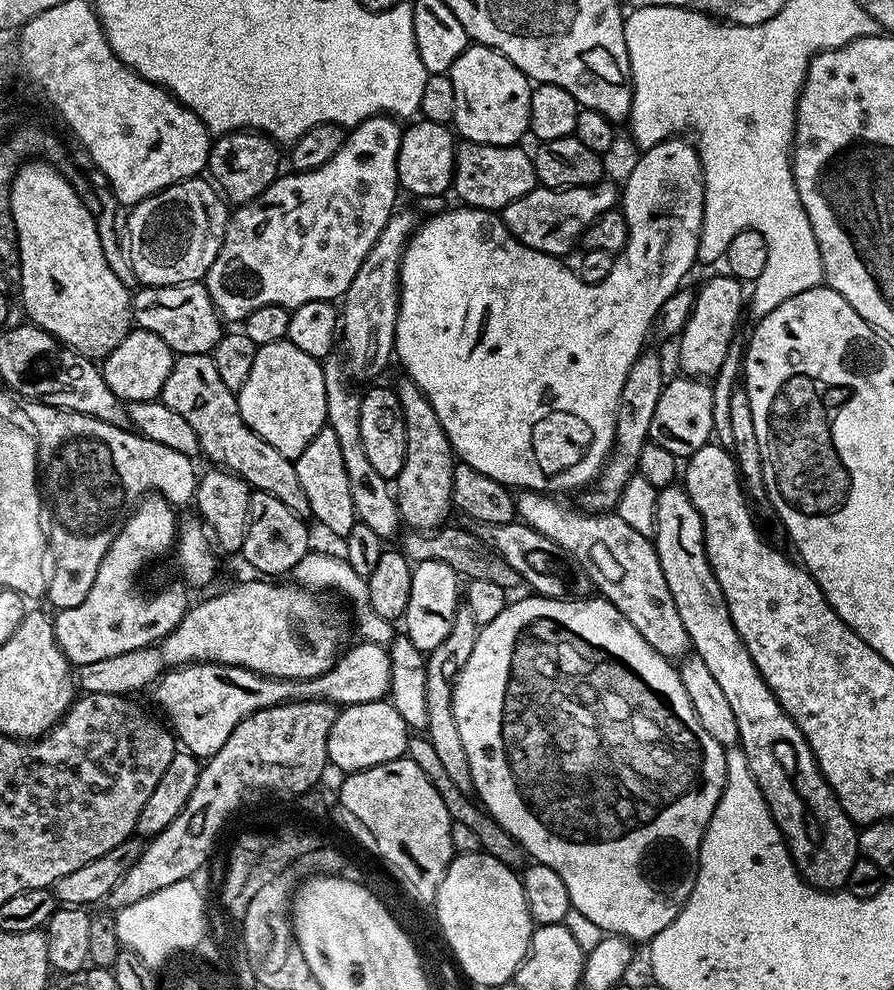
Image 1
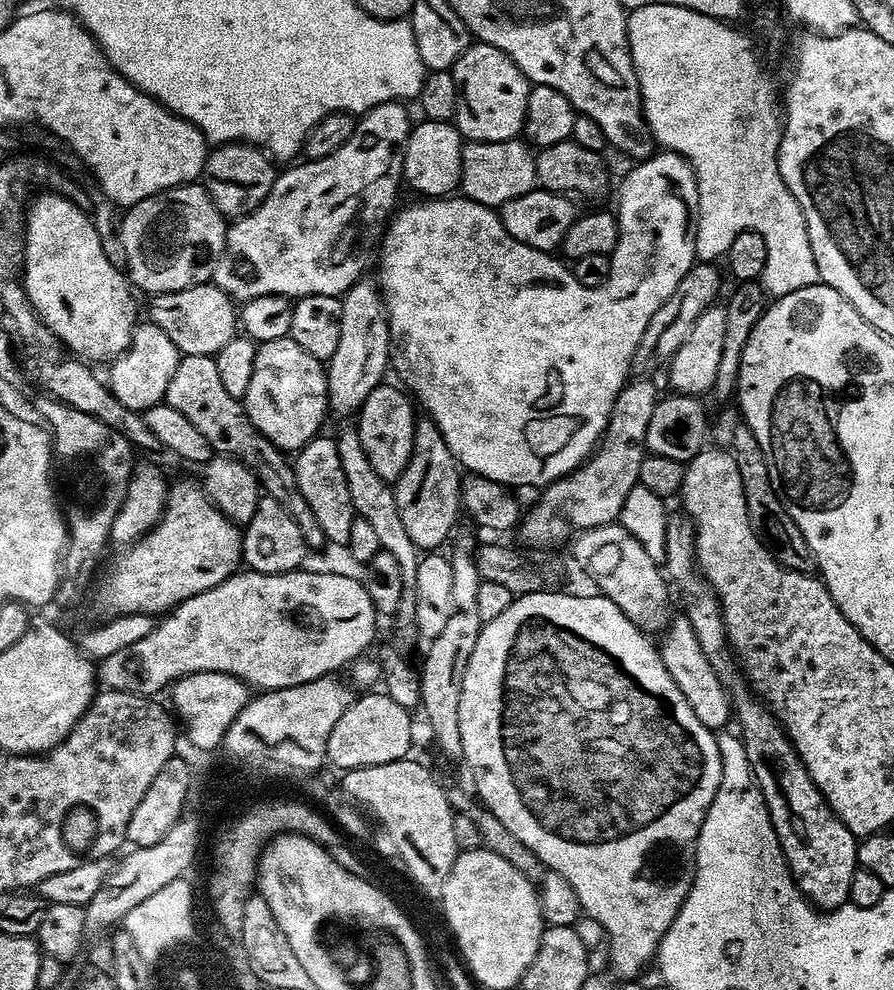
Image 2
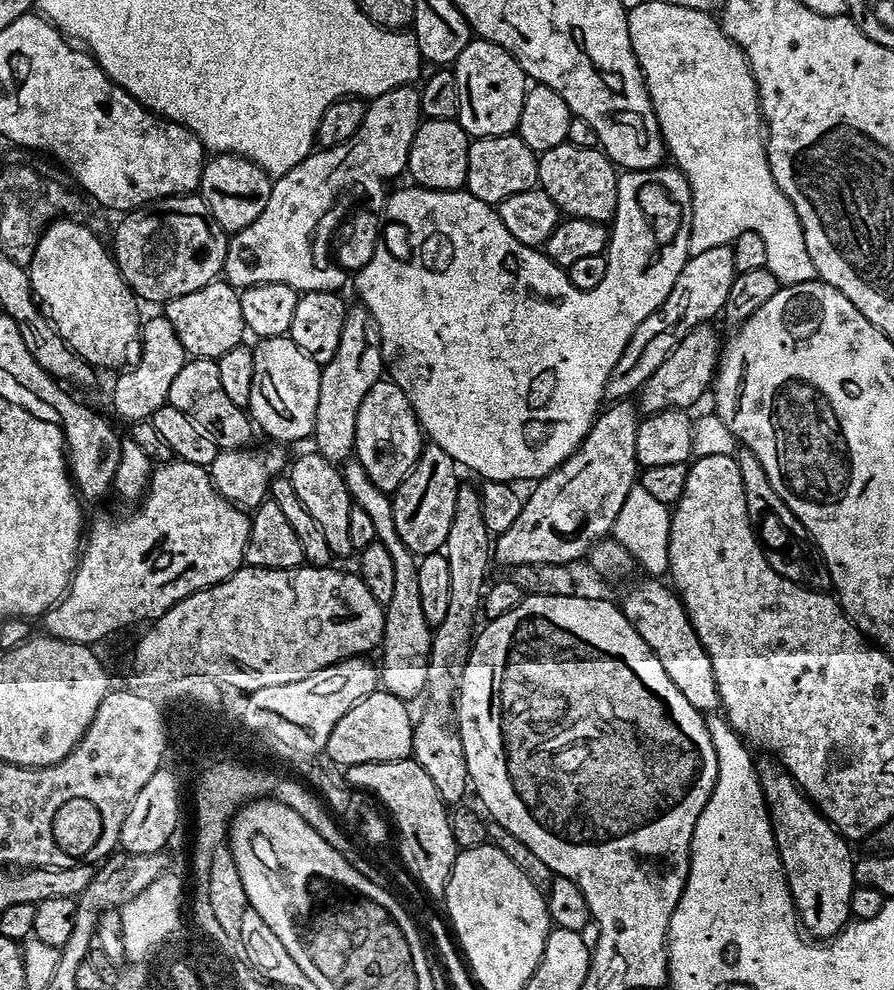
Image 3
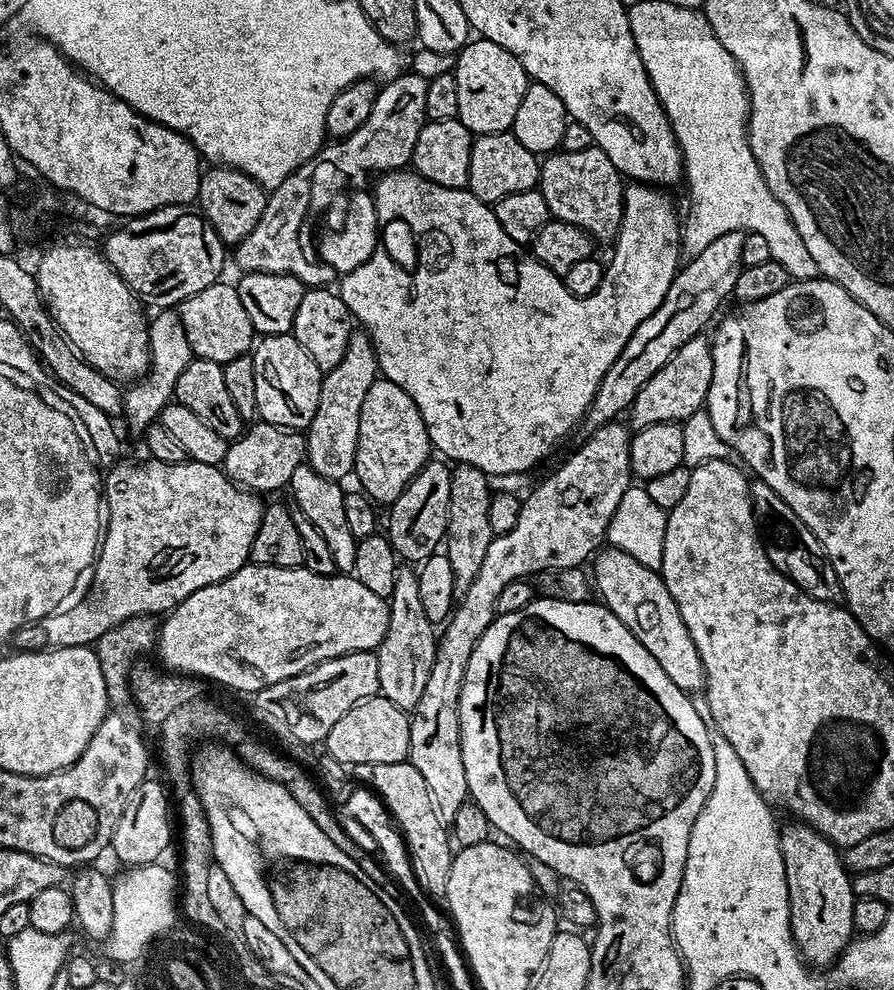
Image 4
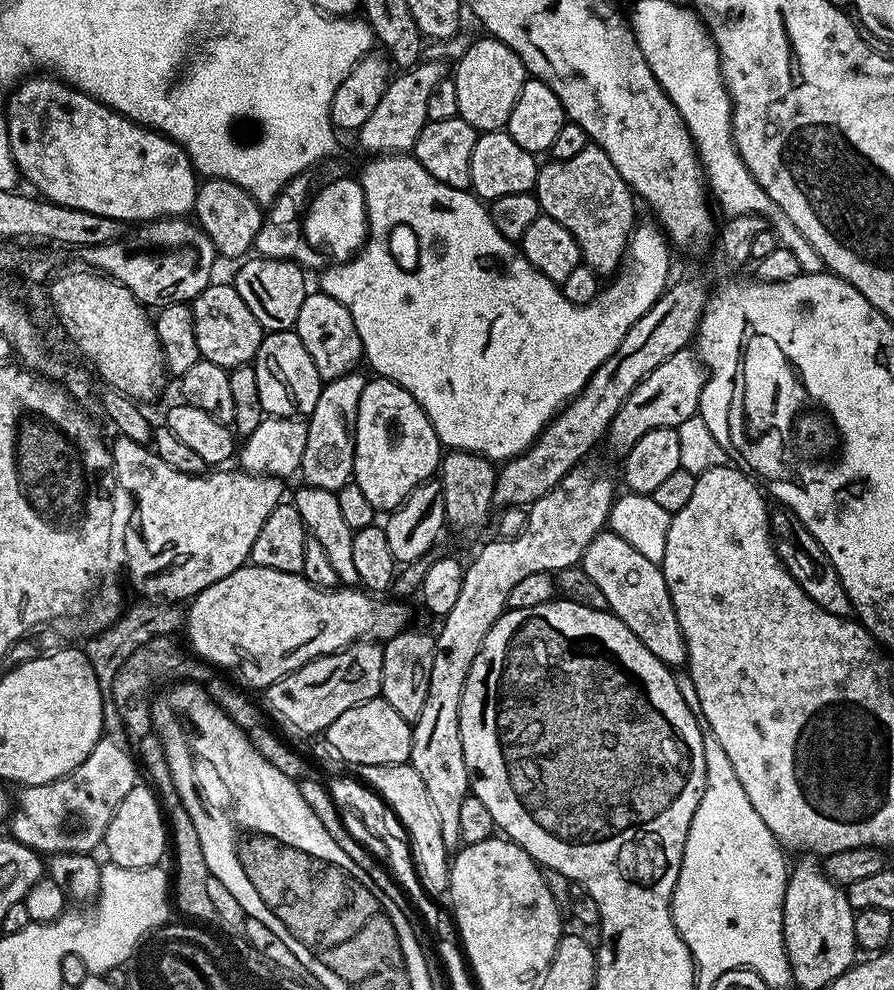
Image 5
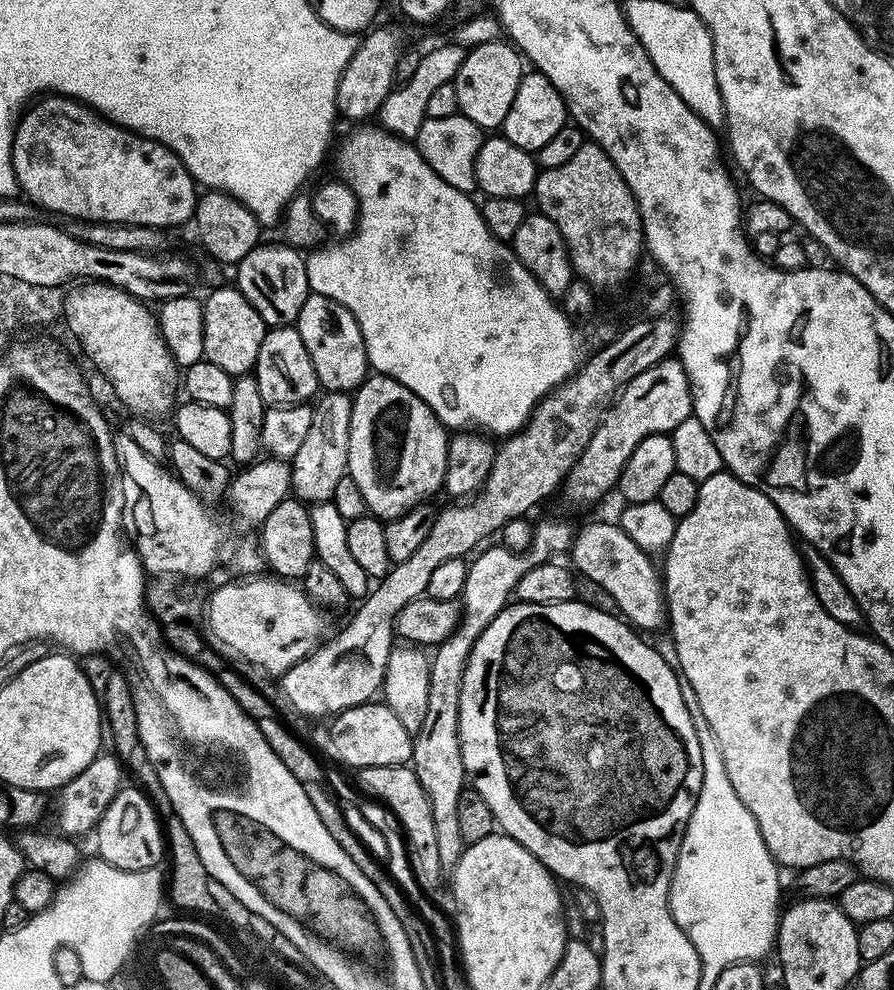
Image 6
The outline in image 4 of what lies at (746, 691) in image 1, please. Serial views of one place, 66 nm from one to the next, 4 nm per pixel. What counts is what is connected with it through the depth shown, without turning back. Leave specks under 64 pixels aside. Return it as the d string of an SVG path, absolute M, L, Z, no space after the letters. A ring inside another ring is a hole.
M803 822L791 823L780 828L780 849L782 850L784 869L786 870L792 937L800 955L804 957L809 965L815 966L817 969L824 967L827 969L829 966L835 965L853 939L854 902L858 898L852 893L852 876L848 869L844 867L844 861L836 845L829 842L823 834L817 832L808 824Z

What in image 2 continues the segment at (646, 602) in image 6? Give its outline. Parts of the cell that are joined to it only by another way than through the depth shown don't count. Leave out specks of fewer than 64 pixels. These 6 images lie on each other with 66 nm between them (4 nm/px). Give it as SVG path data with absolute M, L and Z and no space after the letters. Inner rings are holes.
M680 614L676 620L673 619L668 627L664 629L658 640L658 651L670 678L682 690L682 698L690 702L690 710L694 710L694 718L702 722L702 726L713 730L724 730L729 727L734 716L734 709L730 703L729 693L726 685L710 666L710 658L702 654L702 646L698 642L698 634L694 634L694 626L690 626L688 617ZM661 639L661 640L660 640Z

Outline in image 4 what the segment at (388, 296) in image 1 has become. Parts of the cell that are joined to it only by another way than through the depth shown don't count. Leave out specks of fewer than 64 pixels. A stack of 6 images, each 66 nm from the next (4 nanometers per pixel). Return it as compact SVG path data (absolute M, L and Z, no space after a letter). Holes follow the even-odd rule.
M363 330L353 331L350 342L346 342L346 354L342 362L329 372L323 373L320 382L318 410L306 429L306 463L322 478L343 481L343 476L351 477L356 466L358 450L358 422L362 414L362 398L366 390L378 379L376 351L372 348L372 339Z

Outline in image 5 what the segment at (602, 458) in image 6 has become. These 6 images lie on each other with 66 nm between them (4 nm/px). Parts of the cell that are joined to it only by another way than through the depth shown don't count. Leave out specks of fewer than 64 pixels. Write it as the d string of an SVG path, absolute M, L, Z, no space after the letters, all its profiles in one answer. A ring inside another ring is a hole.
M685 350L666 358L662 366L650 370L650 374L646 374L646 378L642 378L624 399L608 428L606 444L617 454L623 454L631 450L642 434L650 434L650 430L677 429L682 422L699 413L705 379L706 369L695 351Z

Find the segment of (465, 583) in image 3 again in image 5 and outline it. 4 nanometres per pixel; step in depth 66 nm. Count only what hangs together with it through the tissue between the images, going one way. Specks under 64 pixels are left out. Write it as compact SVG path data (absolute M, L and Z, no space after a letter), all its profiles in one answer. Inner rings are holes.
M448 450L441 455L438 479L444 503L444 519L449 529L453 528L460 536L476 536L488 524L488 515L494 509L494 490L496 489L497 465L478 452L458 452Z

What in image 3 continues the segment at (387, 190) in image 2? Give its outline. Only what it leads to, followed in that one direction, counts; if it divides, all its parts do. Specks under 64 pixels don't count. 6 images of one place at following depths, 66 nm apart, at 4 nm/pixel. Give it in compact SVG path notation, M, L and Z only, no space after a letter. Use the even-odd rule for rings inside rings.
M403 84L386 90L386 94L371 97L366 114L362 118L362 126L358 126L358 130L349 140L333 148L313 150L306 159L298 162L298 166L294 166L294 170L290 170L284 176L275 177L270 190L270 202L266 202L266 210L262 210L262 214L258 214L258 218L254 218L254 222L250 222L250 226L246 226L241 232L231 233L222 269L223 279L237 290L270 282L285 284L295 288L300 294L340 290L346 272L331 259L319 260L316 257L316 231L319 230L320 223L347 196L364 195L379 201L385 195L384 183L394 179L399 172L403 173L408 167L410 142L414 142L414 134L421 119L420 93L415 87Z

